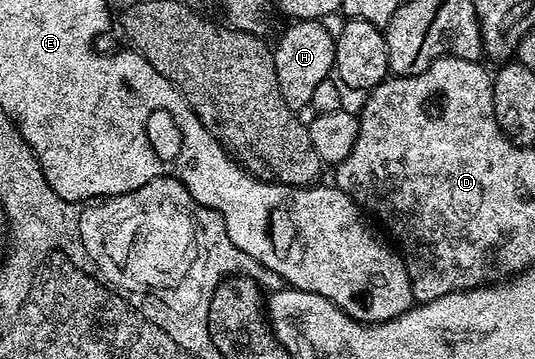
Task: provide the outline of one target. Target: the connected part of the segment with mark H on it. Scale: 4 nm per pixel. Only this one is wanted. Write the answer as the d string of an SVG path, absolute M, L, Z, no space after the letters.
M296 20L280 36L280 41L274 44L272 57L274 66L278 70L278 90L282 90L282 98L286 106L294 110L307 109L314 98L314 90L323 80L329 79L333 75L336 67L336 36L328 33L327 23L320 20Z

